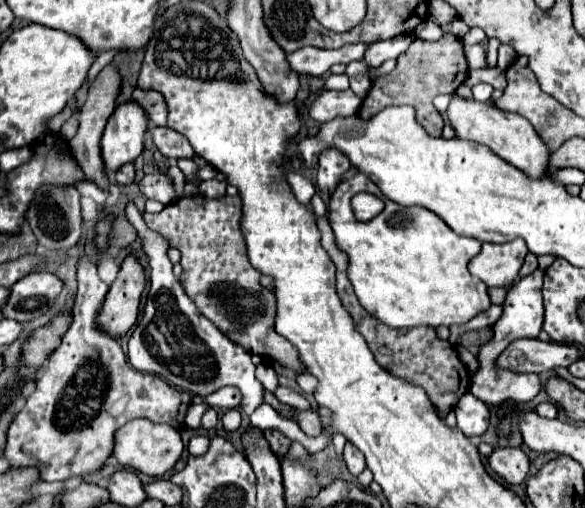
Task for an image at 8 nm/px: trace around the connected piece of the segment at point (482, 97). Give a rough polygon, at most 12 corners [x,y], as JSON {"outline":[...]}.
{"outline":[[479,83],[471,91],[479,101],[489,101],[493,87]]}

